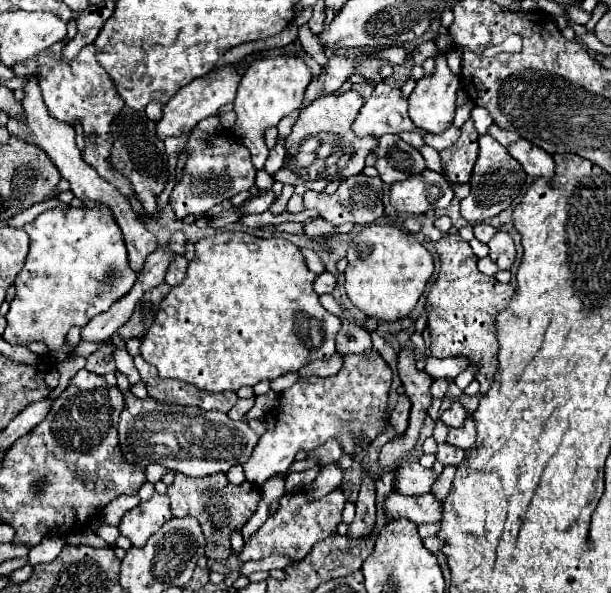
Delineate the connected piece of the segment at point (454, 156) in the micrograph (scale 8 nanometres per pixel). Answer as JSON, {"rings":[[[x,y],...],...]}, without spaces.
{"rings":[[[468,119],[462,125],[460,139],[452,147],[440,151],[442,175],[450,185],[468,183],[476,157],[478,157],[478,131],[474,129],[474,121]]]}

